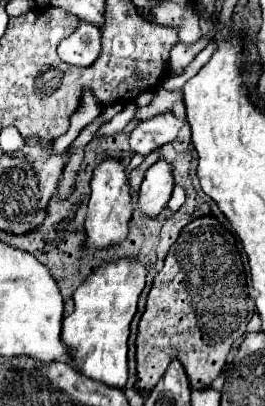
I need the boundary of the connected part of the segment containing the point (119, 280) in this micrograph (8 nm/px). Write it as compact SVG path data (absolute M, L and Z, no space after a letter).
M123 257L111 263L103 263L97 267L73 293L75 309L71 315L63 319L63 343L71 347L73 361L77 361L77 369L95 381L101 381L109 387L125 387L127 383L127 339L129 339L129 323L137 311L137 299L145 287L147 269L143 263L131 257Z

